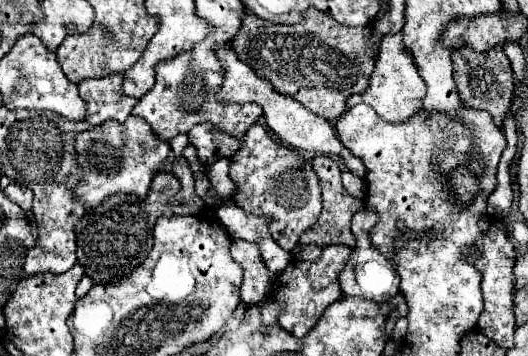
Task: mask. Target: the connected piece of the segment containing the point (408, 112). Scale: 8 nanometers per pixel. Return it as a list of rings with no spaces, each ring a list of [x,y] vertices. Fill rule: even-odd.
[[[397,32],[393,36],[385,36],[381,40],[381,52],[377,58],[375,72],[371,76],[369,90],[363,94],[355,94],[347,100],[347,106],[355,106],[359,102],[365,102],[375,108],[375,112],[387,120],[387,122],[403,122],[409,120],[415,112],[421,110],[421,100],[425,98],[425,82],[417,74],[417,68],[409,54],[403,48],[403,34]]]

